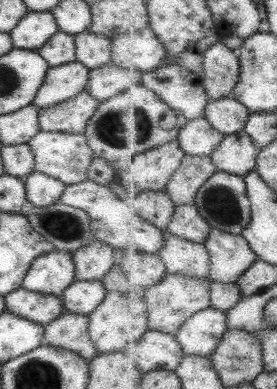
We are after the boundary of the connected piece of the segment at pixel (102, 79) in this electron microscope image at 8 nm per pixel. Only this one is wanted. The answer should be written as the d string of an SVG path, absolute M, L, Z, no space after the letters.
M109 62L107 65L88 70L85 91L96 101L103 102L123 89L143 84L142 77L143 72L140 70L122 69Z

